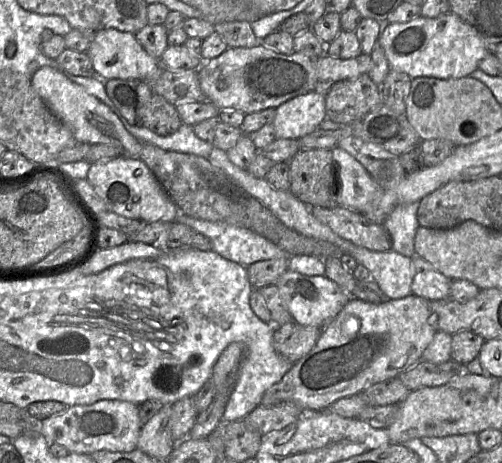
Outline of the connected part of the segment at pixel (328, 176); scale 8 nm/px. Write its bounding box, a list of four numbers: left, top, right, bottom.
[288,149,338,207]

